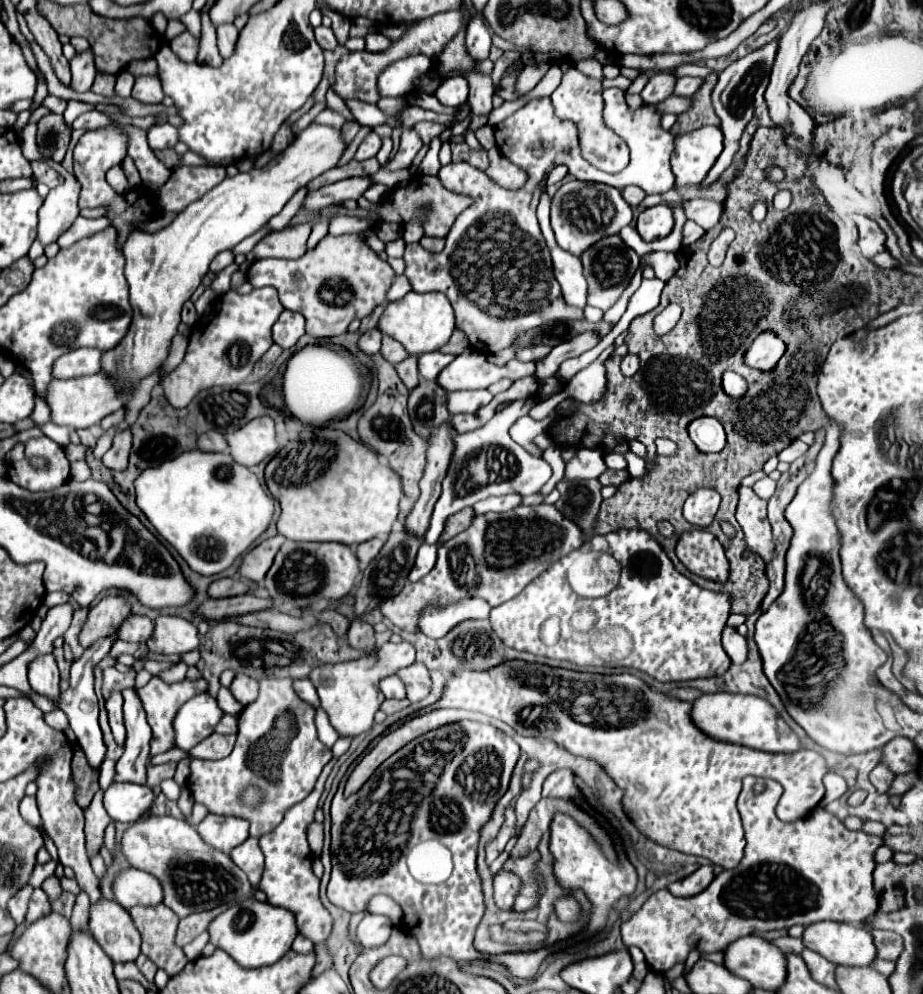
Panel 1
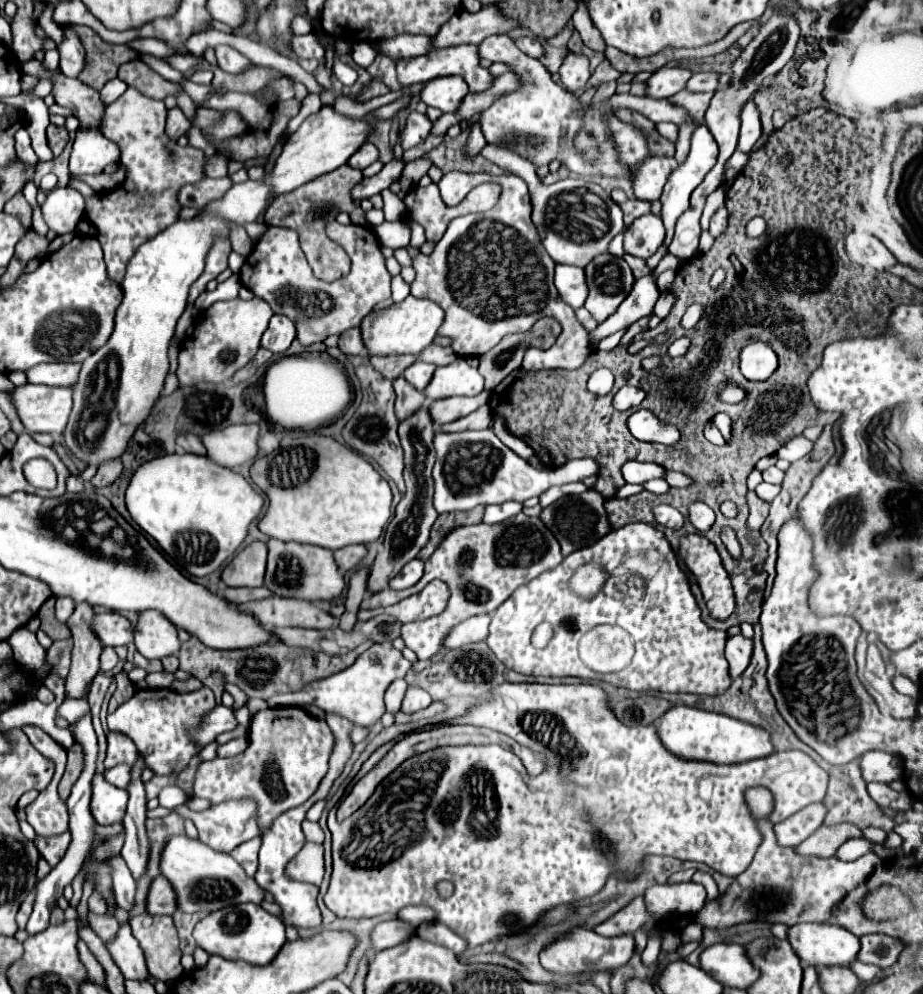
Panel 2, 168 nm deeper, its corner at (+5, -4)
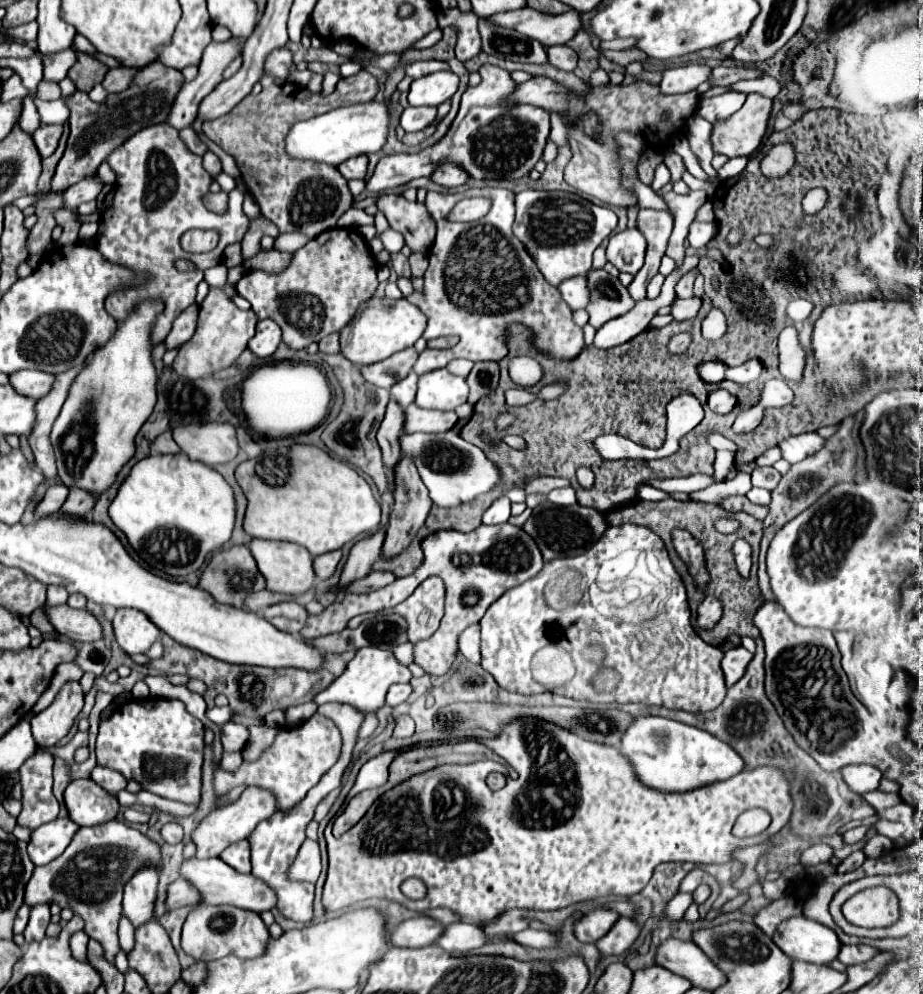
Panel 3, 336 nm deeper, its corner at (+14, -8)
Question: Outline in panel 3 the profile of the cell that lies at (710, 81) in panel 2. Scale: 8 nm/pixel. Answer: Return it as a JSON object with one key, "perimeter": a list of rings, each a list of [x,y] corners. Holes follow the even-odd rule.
{"perimeter":[[[715,67],[709,79],[713,85],[733,85],[741,79],[757,79],[761,75],[765,75],[765,71],[753,67]]]}

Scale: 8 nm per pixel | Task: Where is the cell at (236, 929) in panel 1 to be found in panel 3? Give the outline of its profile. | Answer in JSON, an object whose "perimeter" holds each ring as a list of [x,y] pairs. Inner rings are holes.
{"perimeter":[[[199,903],[187,915],[181,935],[181,947],[195,961],[217,961],[225,955],[235,955],[241,959],[255,959],[265,951],[269,941],[269,931],[261,917],[253,911],[237,909],[231,905],[207,905]]]}

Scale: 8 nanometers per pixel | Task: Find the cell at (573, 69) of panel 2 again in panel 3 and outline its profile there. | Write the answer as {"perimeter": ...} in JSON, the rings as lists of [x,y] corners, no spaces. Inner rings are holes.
{"perimeter":[[[551,45],[547,47],[547,59],[551,65],[563,71],[573,71],[577,67],[577,53],[569,45]]]}

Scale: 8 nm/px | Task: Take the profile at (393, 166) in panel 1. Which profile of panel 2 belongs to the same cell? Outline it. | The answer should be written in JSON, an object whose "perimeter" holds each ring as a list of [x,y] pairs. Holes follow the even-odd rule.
{"perimeter":[[[410,113],[406,119],[406,125],[402,129],[402,149],[410,149],[428,137],[432,127],[432,121],[422,113]]]}

